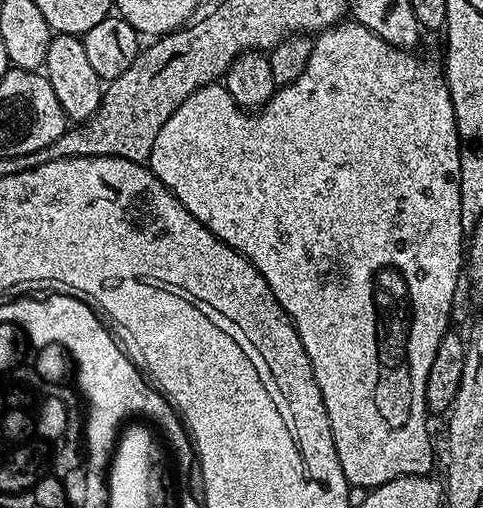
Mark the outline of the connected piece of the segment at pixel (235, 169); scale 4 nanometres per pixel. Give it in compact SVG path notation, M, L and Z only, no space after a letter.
M345 19L339 25L325 29L323 33L315 38L312 50L310 51L310 63L306 63L306 71L294 79L294 83L282 85L272 94L272 98L258 110L249 111L241 109L238 103L226 91L223 84L213 83L194 91L162 123L162 131L158 131L158 139L154 139L154 147L147 159L147 166L152 173L161 181L167 189L175 195L177 201L198 219L200 225L208 228L208 232L216 236L216 240L226 243L228 248L236 249L242 257L247 257L248 264L253 265L258 273L264 276L264 284L267 289L274 291L274 299L278 299L281 309L288 312L292 320L292 326L298 331L298 339L302 339L304 356L314 371L314 379L318 383L318 391L322 391L322 403L326 403L326 415L330 419L330 431L334 435L334 451L338 451L338 463L342 463L342 475L346 475L349 486L360 486L367 491L377 489L382 483L393 481L396 477L422 477L431 474L432 469L432 445L428 442L428 404L426 403L426 375L430 375L430 363L434 363L434 355L438 351L438 343L449 332L451 315L451 304L453 302L454 287L458 287L458 279L466 265L466 232L462 227L462 199L460 198L460 146L459 129L456 126L455 111L451 103L451 95L447 83L442 76L442 69L439 64L432 61L423 61L415 57L415 52L407 49L399 49L374 35L366 27L359 25L357 21Z

